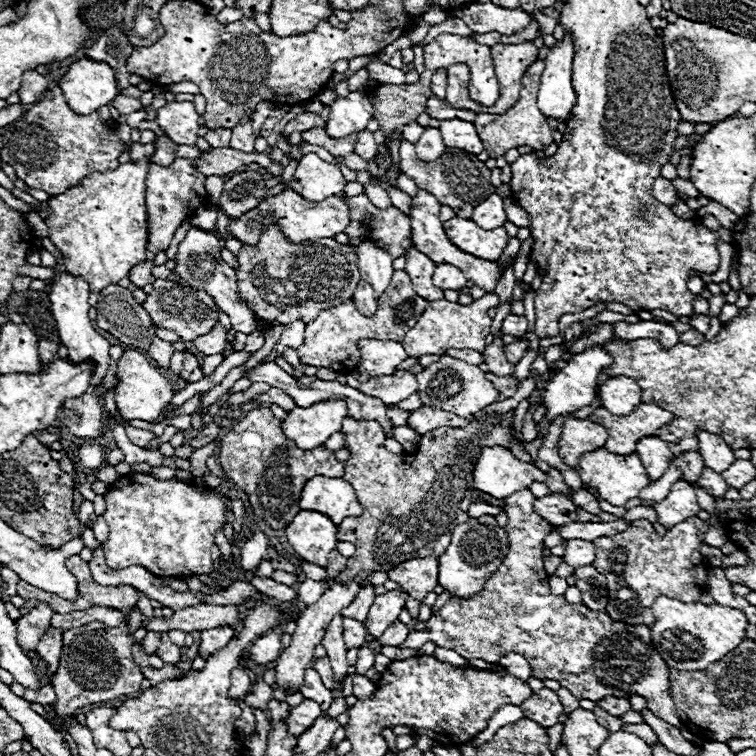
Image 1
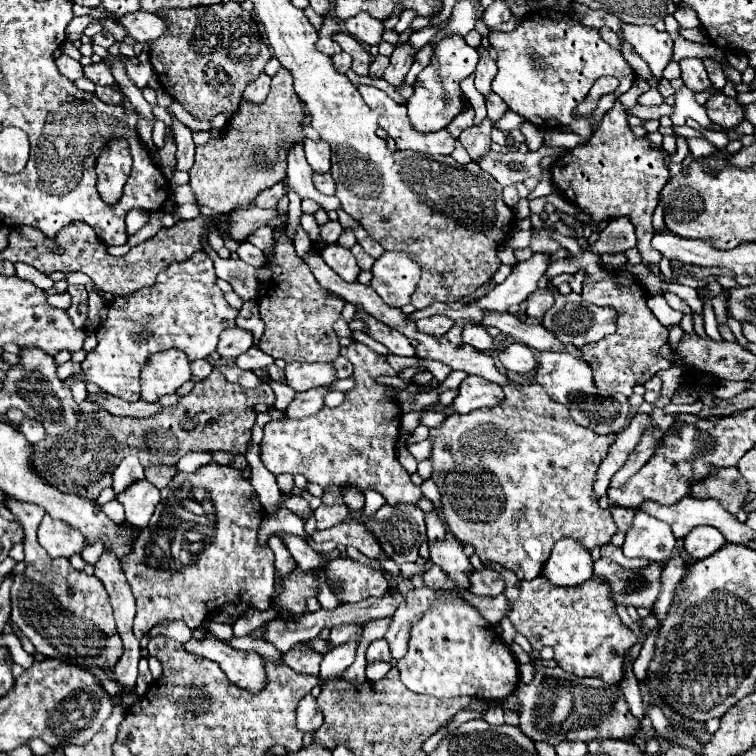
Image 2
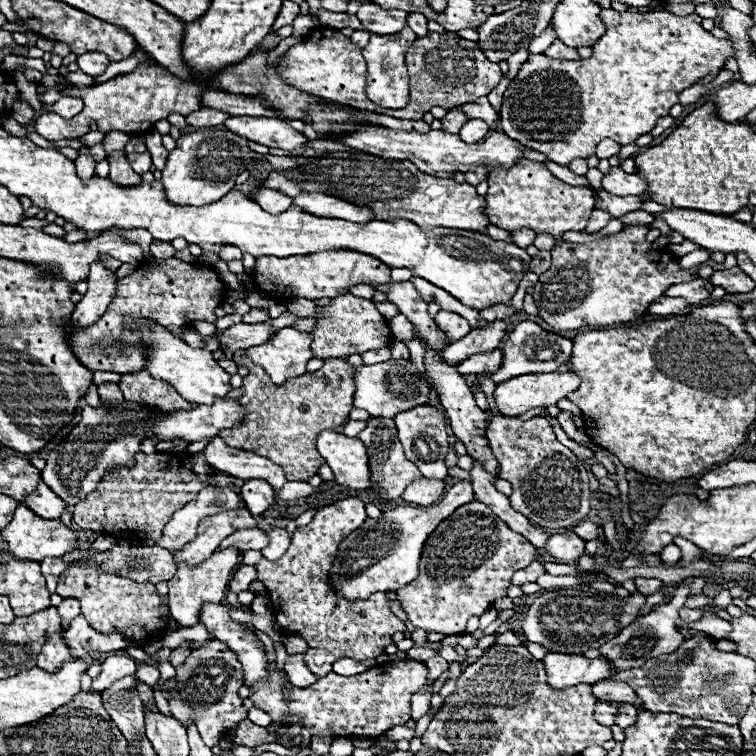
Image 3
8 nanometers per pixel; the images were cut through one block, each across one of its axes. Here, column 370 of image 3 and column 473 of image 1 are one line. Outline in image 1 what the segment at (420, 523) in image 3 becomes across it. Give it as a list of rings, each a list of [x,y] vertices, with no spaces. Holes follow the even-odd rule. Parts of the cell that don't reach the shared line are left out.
[[[484,514],[480,518],[468,520],[468,524],[460,524],[452,532],[452,542],[448,544],[446,552],[438,558],[438,584],[444,586],[446,592],[452,596],[468,598],[472,594],[478,594],[488,578],[498,570],[502,564],[502,558],[508,552],[508,532],[498,526],[496,516]]]

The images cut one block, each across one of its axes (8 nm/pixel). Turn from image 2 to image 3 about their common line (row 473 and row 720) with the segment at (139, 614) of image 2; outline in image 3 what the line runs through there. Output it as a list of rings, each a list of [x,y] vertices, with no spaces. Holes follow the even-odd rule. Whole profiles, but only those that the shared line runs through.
[[[212,640],[198,650],[192,650],[182,668],[176,668],[174,678],[178,694],[172,696],[172,700],[168,698],[172,718],[182,724],[192,718],[206,746],[214,746],[220,734],[226,734],[230,726],[246,718],[248,710],[242,708],[242,698],[238,698],[238,688],[244,684],[242,666],[236,654],[220,640]]]

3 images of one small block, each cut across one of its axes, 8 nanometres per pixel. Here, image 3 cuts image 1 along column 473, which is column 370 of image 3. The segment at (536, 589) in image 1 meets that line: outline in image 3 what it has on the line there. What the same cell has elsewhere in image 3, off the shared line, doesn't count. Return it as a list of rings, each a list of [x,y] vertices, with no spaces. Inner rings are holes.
[[[356,496],[320,506],[308,526],[296,528],[290,548],[280,560],[270,562],[262,558],[256,564],[258,580],[268,588],[274,614],[278,616],[276,622],[308,642],[310,650],[306,652],[306,664],[318,678],[326,676],[332,668],[330,664],[340,658],[362,662],[384,654],[384,648],[392,644],[392,634],[406,630],[404,622],[400,622],[390,610],[388,592],[376,592],[368,600],[356,604],[348,604],[346,600],[340,600],[336,592],[328,592],[328,568],[336,556],[340,540],[344,540],[348,532],[360,528],[366,518],[364,502]]]

